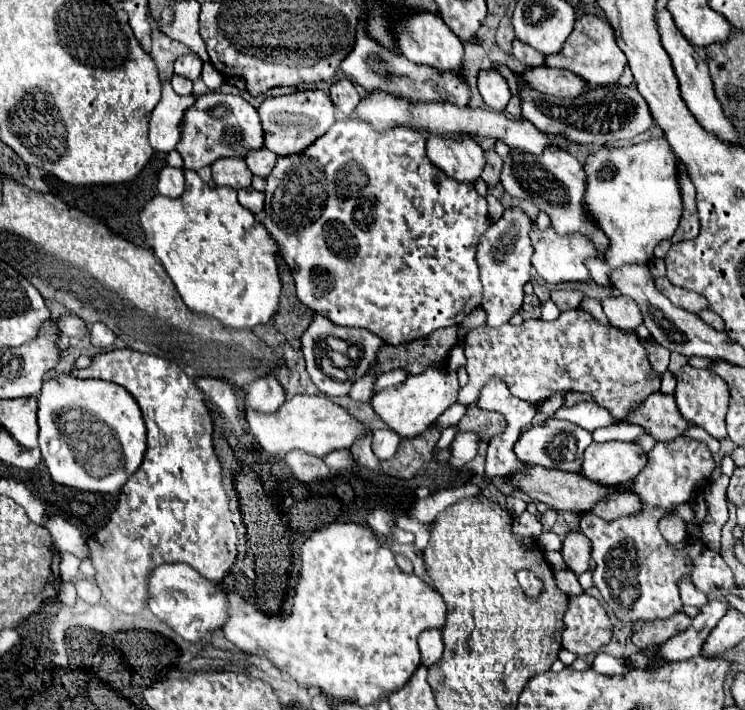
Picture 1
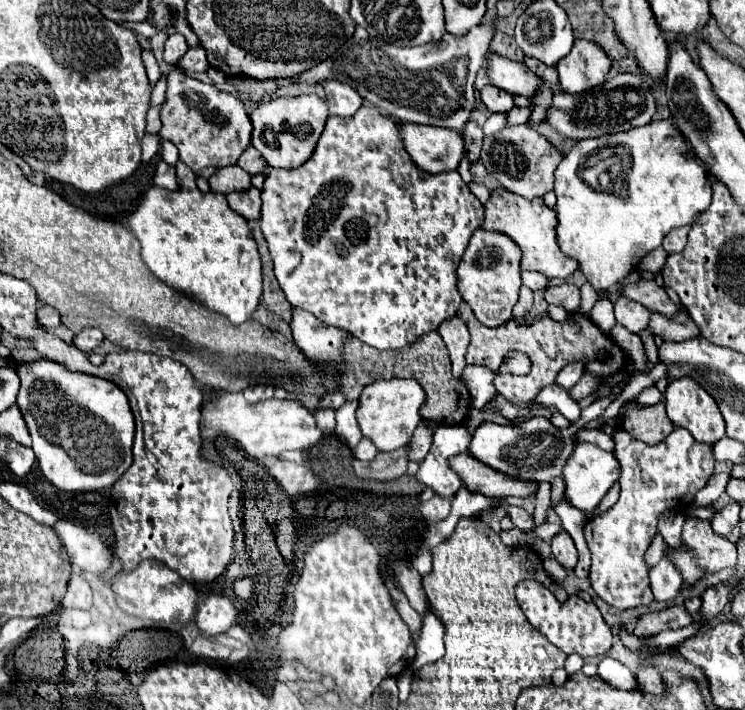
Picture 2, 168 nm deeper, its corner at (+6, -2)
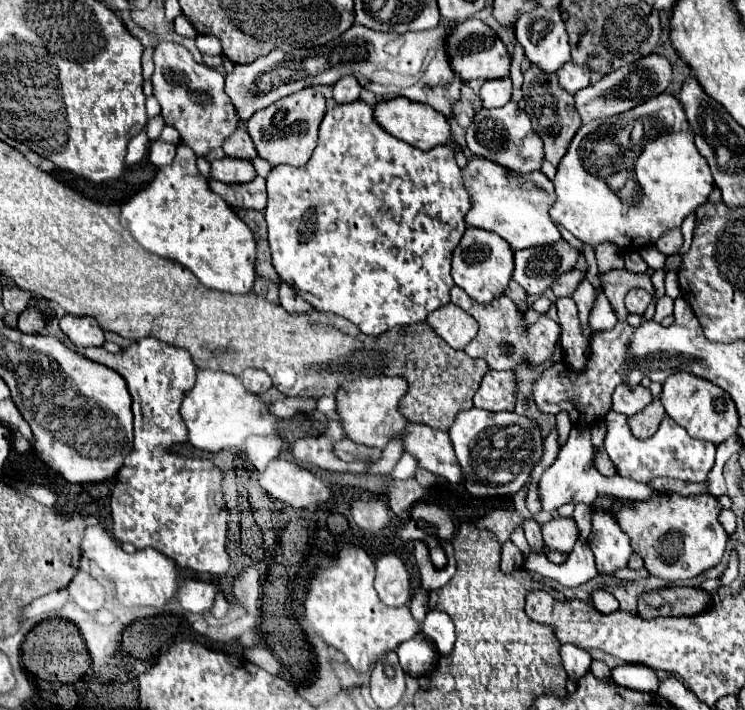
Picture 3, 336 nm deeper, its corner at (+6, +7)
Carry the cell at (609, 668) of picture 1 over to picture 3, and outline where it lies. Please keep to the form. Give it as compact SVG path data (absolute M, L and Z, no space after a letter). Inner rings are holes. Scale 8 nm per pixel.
M626 663L620 667L612 669L612 679L626 687L626 689L634 689L634 691L644 691L644 693L656 693L658 689L658 679L654 675L654 671L646 665L634 665L634 663Z

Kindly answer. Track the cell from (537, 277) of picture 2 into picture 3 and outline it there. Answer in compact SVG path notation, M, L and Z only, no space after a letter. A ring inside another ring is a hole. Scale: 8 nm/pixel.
M560 241L550 247L532 247L514 253L514 275L528 295L544 293L562 273L570 271L578 259L566 241Z

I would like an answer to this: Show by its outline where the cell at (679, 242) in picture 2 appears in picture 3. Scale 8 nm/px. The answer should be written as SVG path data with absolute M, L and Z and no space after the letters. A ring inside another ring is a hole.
M668 229L658 241L656 247L664 253L664 255L674 255L680 251L684 239L682 239L682 231L680 229Z

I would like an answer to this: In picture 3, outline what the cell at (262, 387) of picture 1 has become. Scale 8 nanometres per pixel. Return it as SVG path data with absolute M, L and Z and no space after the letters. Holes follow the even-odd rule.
M246 369L240 379L250 393L264 393L272 387L272 379L268 377L266 371L260 369Z

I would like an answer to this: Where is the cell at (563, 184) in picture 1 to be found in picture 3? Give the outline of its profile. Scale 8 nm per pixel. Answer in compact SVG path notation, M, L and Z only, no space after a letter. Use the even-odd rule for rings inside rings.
M510 101L498 109L482 109L476 113L474 123L466 129L468 149L490 161L498 161L498 165L514 171L514 173L534 173L542 169L544 153L542 153L542 139L534 133L530 125L530 117L526 111L516 109L516 103Z

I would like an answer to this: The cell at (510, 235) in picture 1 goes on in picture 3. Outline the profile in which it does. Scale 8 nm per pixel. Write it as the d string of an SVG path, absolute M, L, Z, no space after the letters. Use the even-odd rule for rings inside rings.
M468 227L460 245L454 251L452 259L452 277L458 287L462 287L474 301L488 305L490 301L504 295L506 285L512 281L514 271L514 253L502 237L496 233L486 233L486 229Z

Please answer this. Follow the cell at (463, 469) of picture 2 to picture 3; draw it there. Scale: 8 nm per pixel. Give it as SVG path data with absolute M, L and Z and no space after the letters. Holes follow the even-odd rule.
M410 423L404 431L404 447L418 457L418 467L442 475L452 485L462 483L462 471L458 469L448 431Z

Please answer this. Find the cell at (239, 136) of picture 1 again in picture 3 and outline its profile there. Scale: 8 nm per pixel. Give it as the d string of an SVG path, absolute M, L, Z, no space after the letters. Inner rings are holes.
M158 43L154 51L154 65L154 97L162 107L164 123L180 133L182 145L194 149L196 157L206 157L212 149L222 147L226 137L230 137L230 133L240 125L238 111L226 97L224 77L216 69L196 63L188 49L178 43Z

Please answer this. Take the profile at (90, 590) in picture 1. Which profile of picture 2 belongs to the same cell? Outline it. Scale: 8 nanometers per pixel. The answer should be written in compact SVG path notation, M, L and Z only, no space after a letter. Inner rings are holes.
M74 576L68 584L68 592L62 598L64 608L78 608L78 610L90 610L92 606L92 588L82 576Z

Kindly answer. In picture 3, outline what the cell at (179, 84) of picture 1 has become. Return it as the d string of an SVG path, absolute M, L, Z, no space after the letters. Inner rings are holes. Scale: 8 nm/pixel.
M156 115L156 117L152 117L152 119L148 121L148 125L146 125L146 131L148 131L148 137L150 137L150 141L154 141L154 139L158 139L158 137L160 137L160 133L162 133L162 127L164 127L164 121L162 121L162 117L160 117L160 115Z

